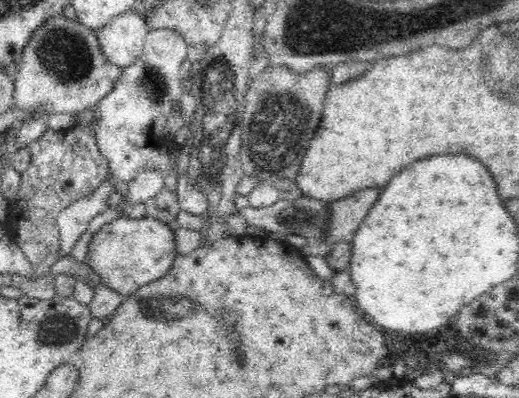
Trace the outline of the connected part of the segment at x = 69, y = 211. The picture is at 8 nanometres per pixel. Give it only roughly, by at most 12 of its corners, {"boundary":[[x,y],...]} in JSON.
{"boundary":[[107,177],[58,214],[58,256],[65,258],[91,219],[109,208]]}

